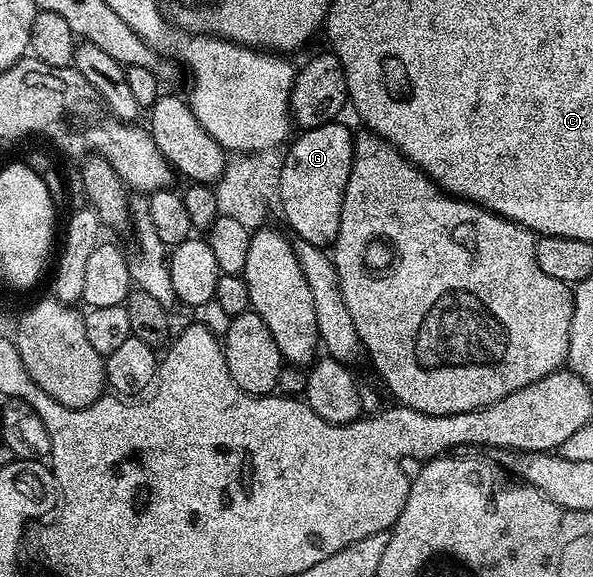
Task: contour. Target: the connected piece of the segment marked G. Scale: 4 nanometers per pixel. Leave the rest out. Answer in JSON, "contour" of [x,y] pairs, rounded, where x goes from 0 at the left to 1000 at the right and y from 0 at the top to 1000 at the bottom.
{"contour":[[[558,211],[514,224],[503,234],[509,236],[497,234],[496,251],[492,243],[481,258],[465,347],[476,352],[476,367],[501,414],[556,426],[573,399],[580,329],[587,322],[587,302],[597,279],[599,231],[589,229],[577,211]]]}

